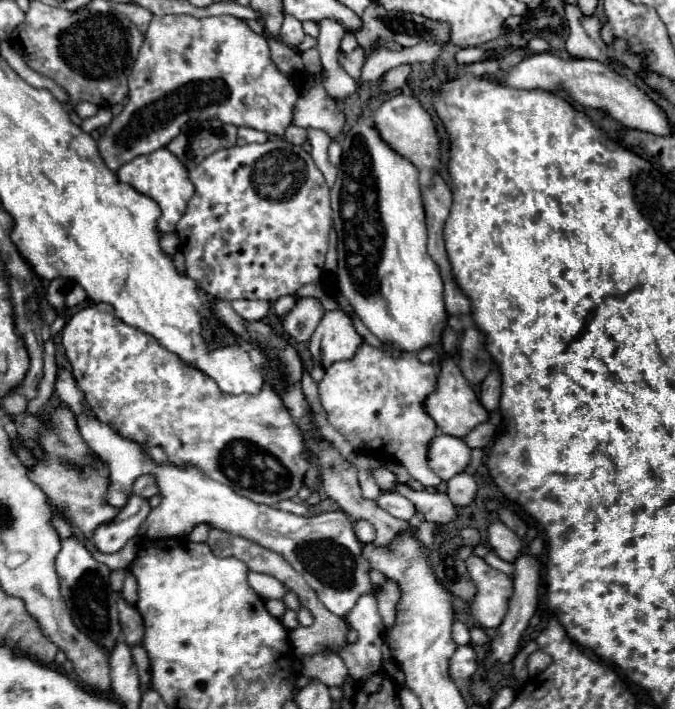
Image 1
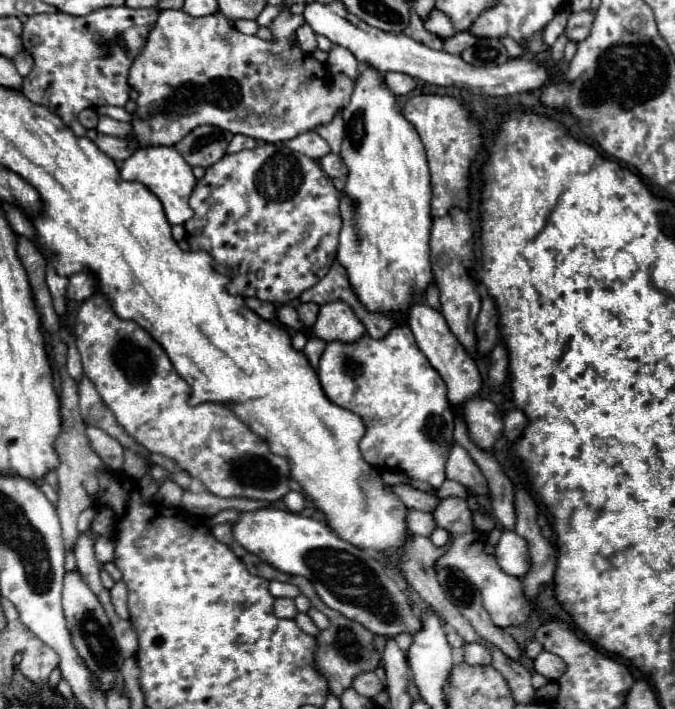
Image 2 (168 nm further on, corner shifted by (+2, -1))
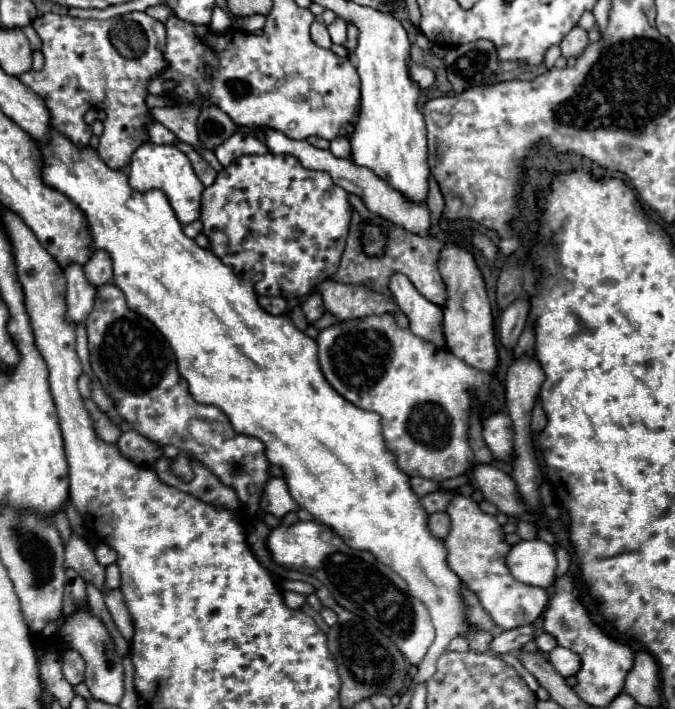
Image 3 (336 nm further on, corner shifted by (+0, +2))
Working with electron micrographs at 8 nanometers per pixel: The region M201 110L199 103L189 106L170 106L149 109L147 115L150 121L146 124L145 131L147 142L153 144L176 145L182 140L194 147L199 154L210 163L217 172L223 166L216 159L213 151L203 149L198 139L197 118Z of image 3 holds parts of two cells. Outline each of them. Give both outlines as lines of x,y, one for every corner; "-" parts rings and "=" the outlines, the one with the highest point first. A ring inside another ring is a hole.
199,103
189,106
170,106
149,109
147,115
151,121
161,122
179,140
187,142
194,147
199,154
210,163
217,172
221,172
223,166
216,159
213,151
203,149
198,139
197,118
201,110
=
150,120
146,124
145,131
147,134
147,142
153,142
153,144
176,145
176,141
179,141
179,138
170,132
166,126
162,125
161,122

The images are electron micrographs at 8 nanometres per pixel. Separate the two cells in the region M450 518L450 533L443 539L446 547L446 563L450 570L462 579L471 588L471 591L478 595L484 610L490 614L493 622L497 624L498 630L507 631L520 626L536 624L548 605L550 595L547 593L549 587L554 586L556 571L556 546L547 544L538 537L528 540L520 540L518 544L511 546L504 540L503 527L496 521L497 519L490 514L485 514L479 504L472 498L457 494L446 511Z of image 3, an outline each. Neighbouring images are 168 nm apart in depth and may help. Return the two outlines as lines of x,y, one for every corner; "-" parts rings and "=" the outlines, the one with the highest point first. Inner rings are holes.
457,494
446,511
450,518
450,533
443,539
446,547
446,563
450,570
462,579
478,595
484,610
490,614
498,630
507,631
520,626
536,624
548,605
547,589
524,584
512,577
506,565
506,554
511,545
504,540
503,527
490,514
485,514
472,498
=
538,537
520,540
506,554
506,565
512,577
528,584
548,589
554,586
556,571
556,546

